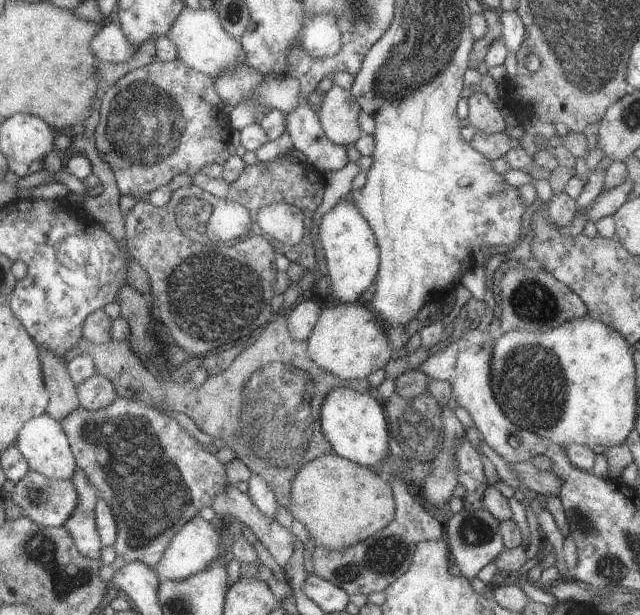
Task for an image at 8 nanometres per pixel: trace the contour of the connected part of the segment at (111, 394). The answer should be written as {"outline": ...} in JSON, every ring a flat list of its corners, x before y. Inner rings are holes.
{"outline":[[97,373,75,386,80,407,98,410,107,407,118,396,109,379]]}

